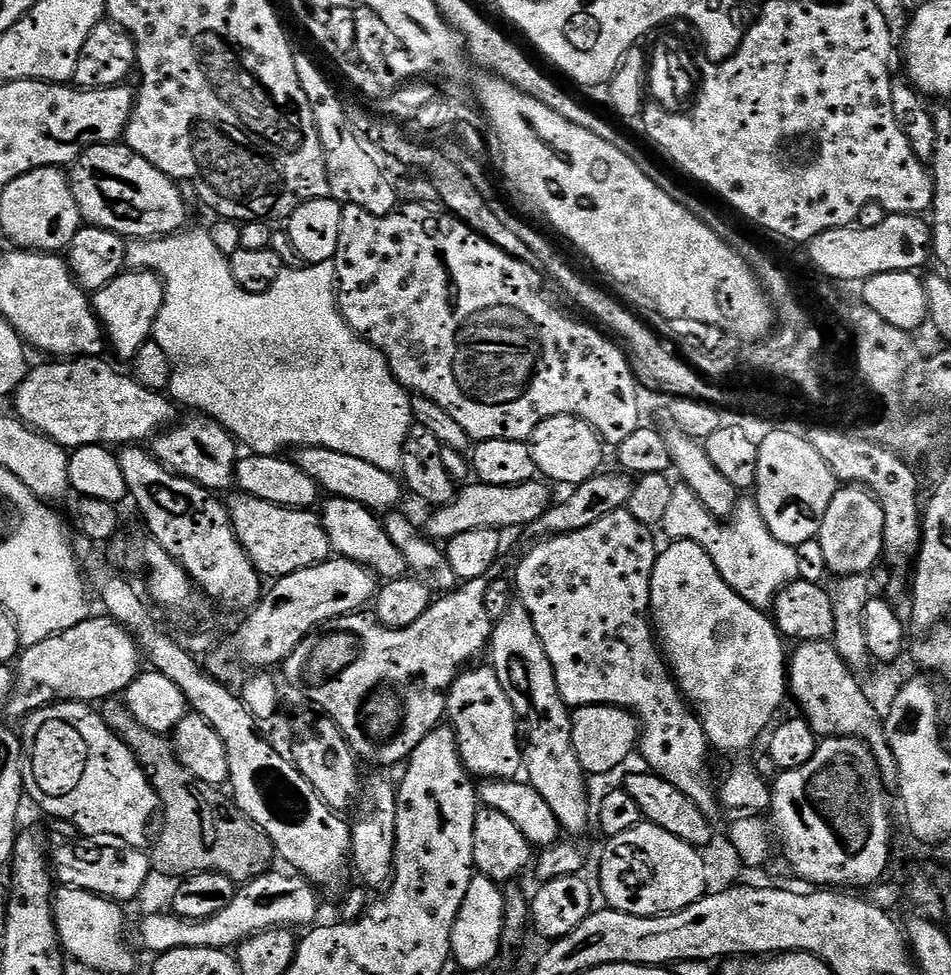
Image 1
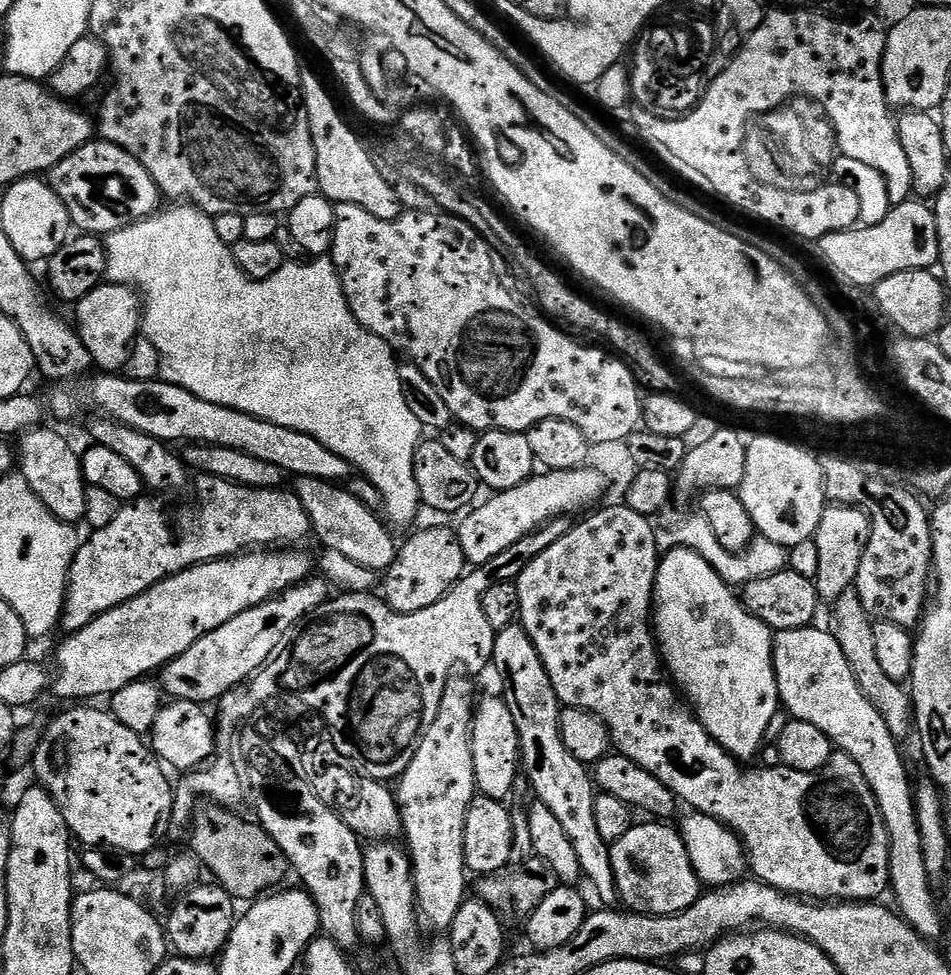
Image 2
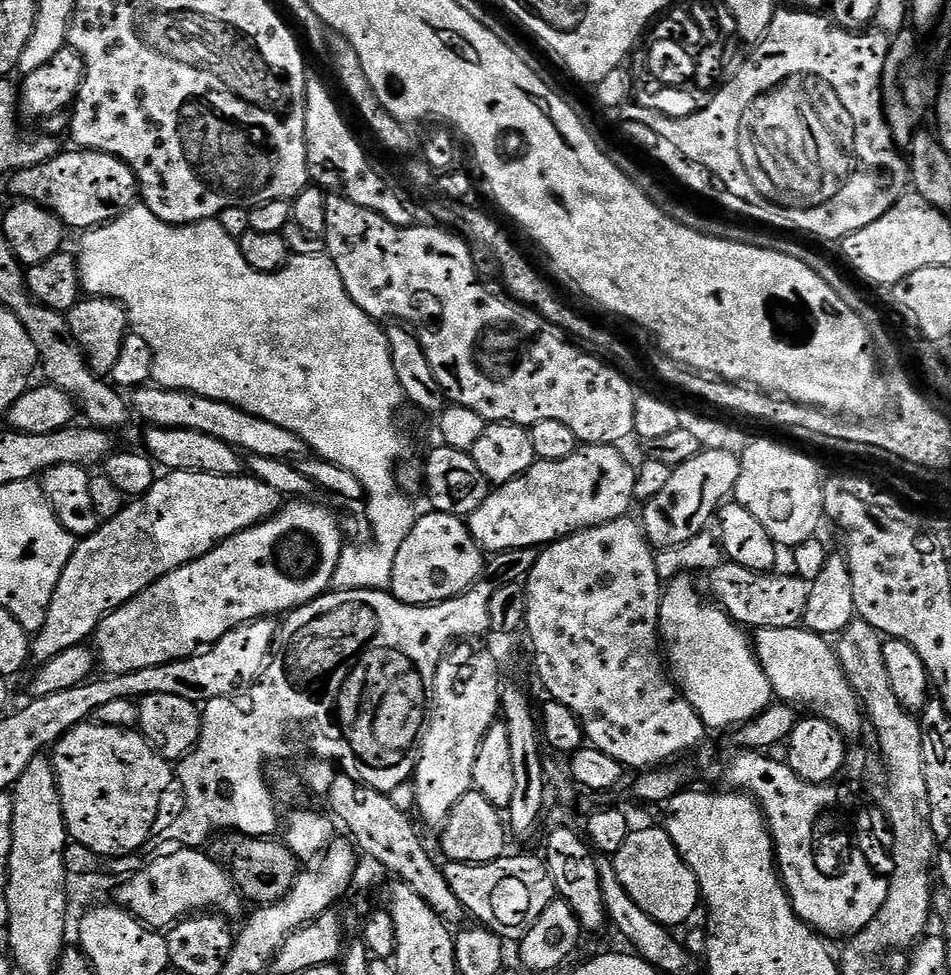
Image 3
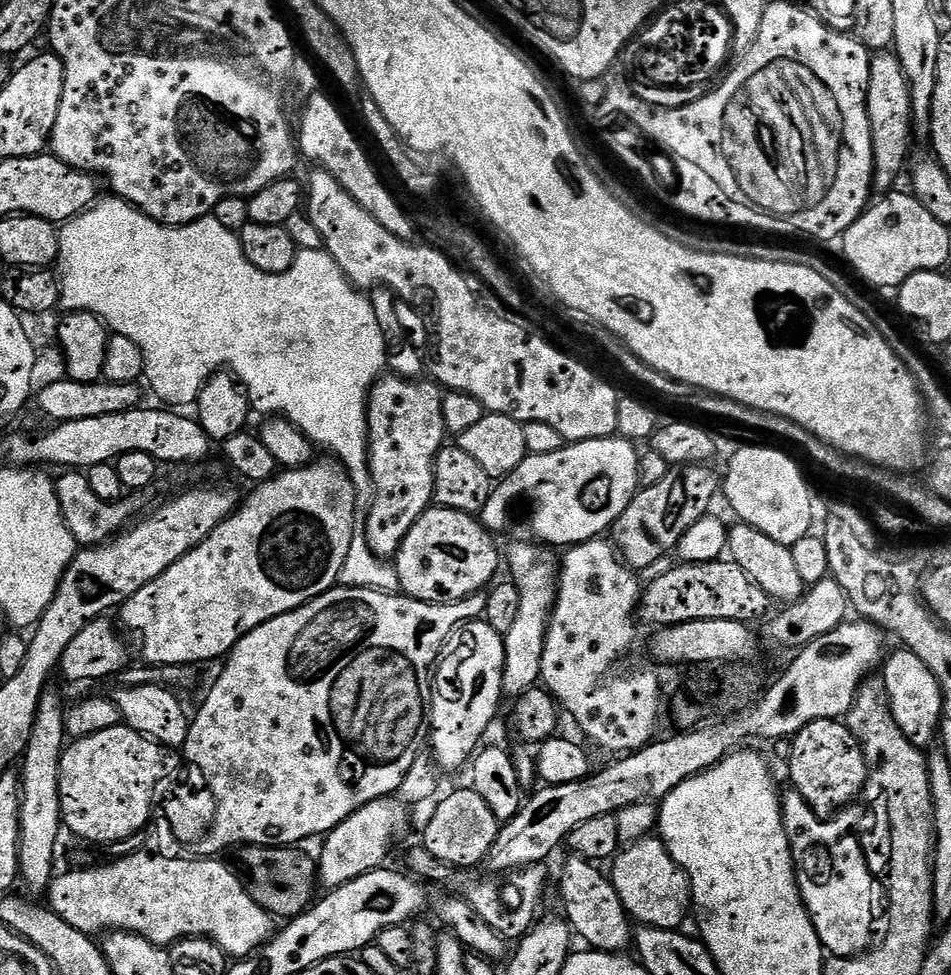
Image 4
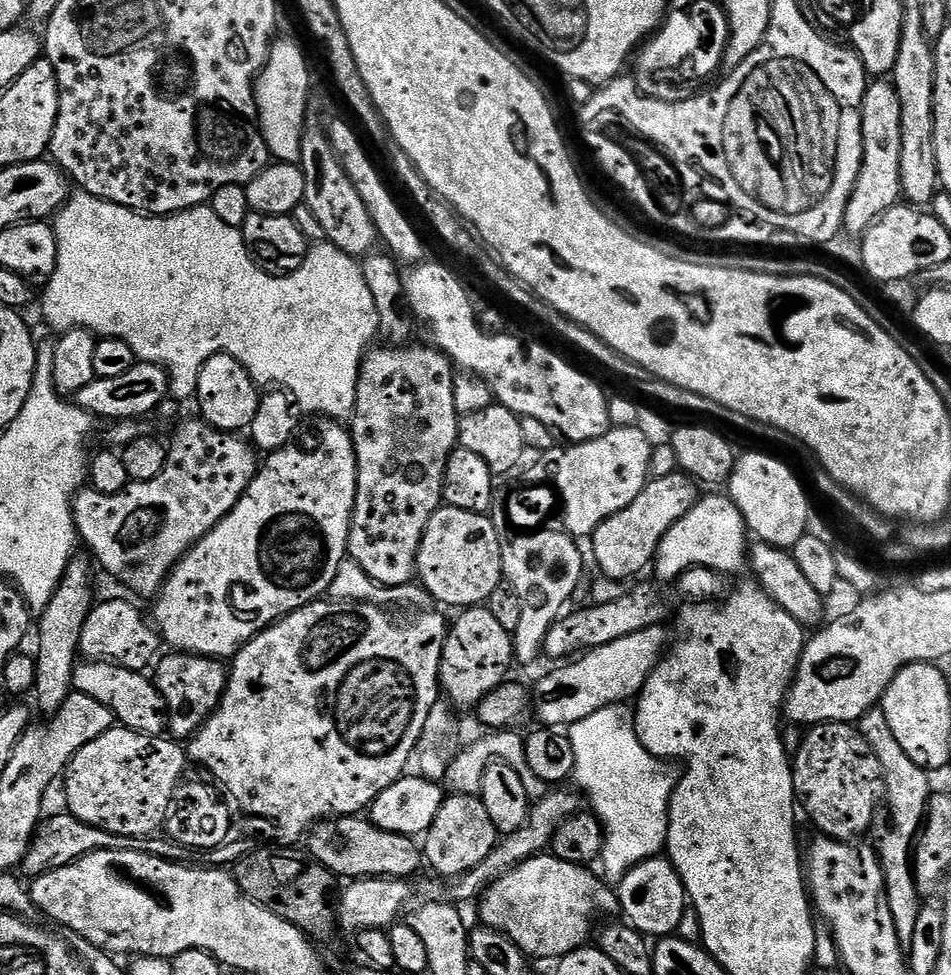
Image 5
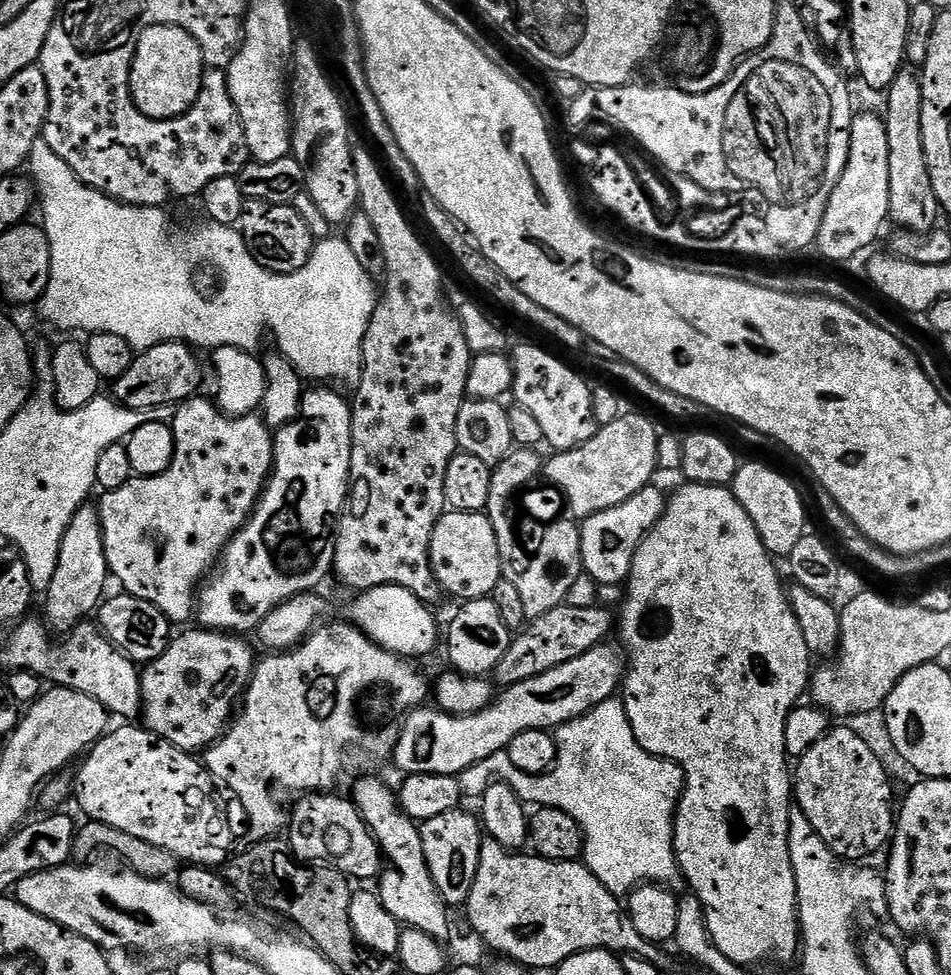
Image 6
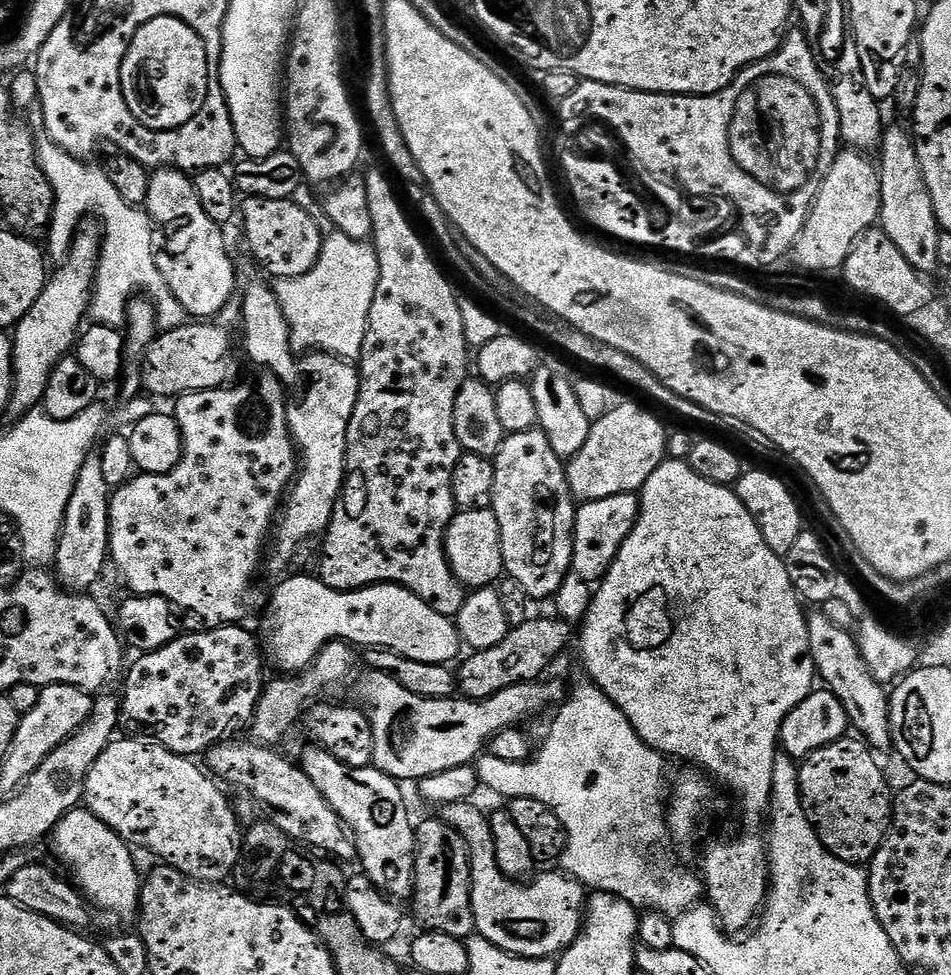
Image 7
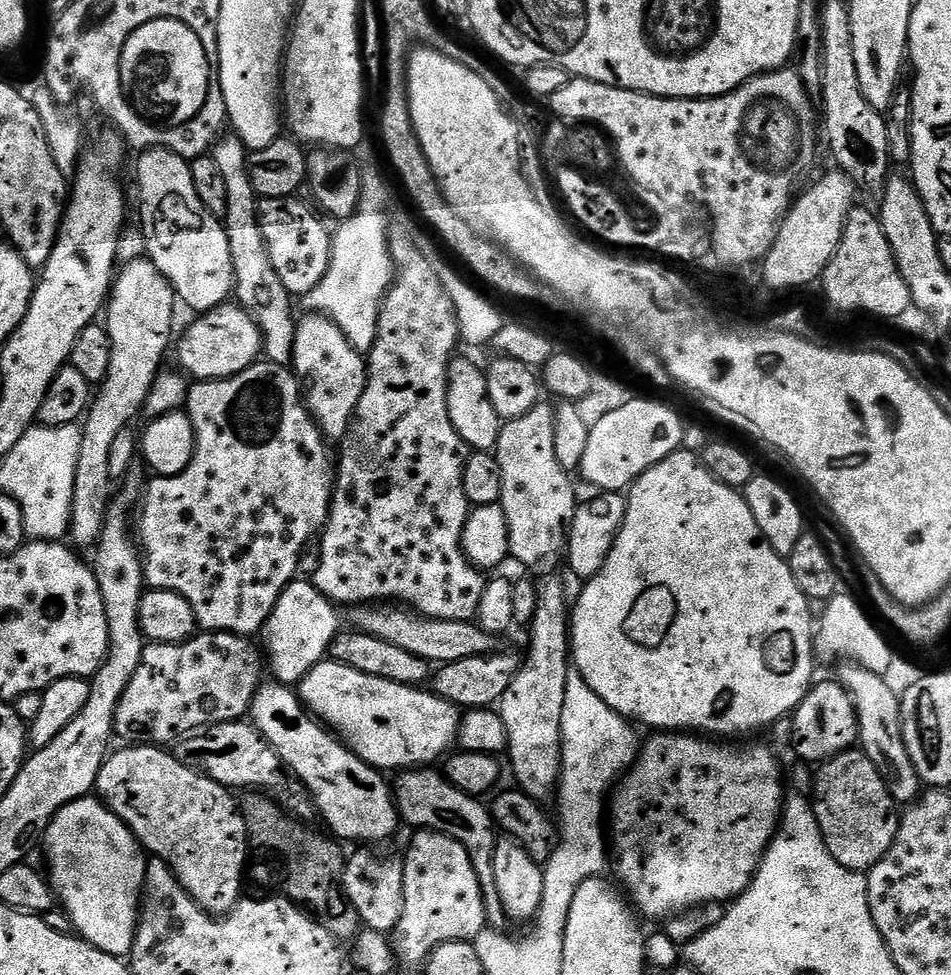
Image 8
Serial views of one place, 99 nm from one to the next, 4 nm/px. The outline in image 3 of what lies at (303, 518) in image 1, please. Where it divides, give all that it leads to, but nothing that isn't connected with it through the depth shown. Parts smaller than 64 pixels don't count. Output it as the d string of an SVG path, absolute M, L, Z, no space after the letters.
M165 471L156 479L154 486L146 490L146 494L125 503L122 514L103 521L95 532L77 543L74 554L70 554L70 562L66 562L66 570L62 570L62 578L58 578L58 586L50 598L46 622L42 622L42 626L31 637L31 659L37 665L42 665L54 658L54 654L62 654L62 650L70 646L85 643L99 628L105 616L133 600L155 580L162 579L192 560L202 558L234 534L252 528L262 520L269 520L281 507L282 496L278 490L249 474L219 476L201 472Z

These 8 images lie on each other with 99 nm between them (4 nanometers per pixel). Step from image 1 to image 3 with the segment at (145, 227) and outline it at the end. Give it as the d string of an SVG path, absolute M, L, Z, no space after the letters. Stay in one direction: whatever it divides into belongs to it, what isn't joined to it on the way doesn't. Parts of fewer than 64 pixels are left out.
M87 150L61 151L46 163L33 168L20 168L11 173L8 184L17 201L29 200L50 210L69 229L99 228L117 220L138 200L136 176L118 158L105 152Z

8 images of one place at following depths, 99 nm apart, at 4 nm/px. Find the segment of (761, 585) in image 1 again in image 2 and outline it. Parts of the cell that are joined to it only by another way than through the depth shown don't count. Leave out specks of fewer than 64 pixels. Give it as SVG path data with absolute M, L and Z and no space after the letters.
M703 514L695 515L688 516L685 520L676 520L665 532L661 531L658 536L659 543L668 550L689 548L696 551L724 579L725 583L731 586L743 586L749 584L751 580L761 580L775 572L785 571L786 565L789 563L789 553L781 544L756 538L749 544L746 551L731 552L718 542L718 538L714 538L714 530L710 526L710 522L706 522Z

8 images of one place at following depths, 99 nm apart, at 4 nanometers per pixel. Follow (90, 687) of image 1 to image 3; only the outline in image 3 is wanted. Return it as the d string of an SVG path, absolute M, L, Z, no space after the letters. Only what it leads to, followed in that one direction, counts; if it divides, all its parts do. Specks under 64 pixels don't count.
M308 498L289 499L269 520L262 520L254 527L234 534L202 558L155 580L133 600L114 609L94 633L99 667L104 668L107 675L117 676L146 670L146 666L162 666L166 662L183 660L205 646L218 643L223 636L230 634L232 628L249 624L251 620L279 617L323 596L329 591L346 541L340 537L340 524L335 514L326 505L312 502Z

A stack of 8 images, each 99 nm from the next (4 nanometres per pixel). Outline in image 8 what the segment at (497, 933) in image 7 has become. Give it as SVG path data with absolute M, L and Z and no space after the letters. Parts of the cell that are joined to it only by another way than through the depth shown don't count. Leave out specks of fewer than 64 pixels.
M404 770L395 777L394 799L405 825L413 824L413 829L440 832L451 840L458 841L467 852L470 862L480 879L480 889L484 895L484 909L488 915L488 924L500 926L506 917L502 910L502 902L494 886L494 870L492 869L492 851L498 839L498 829L492 814L483 799L468 795L458 790L450 781L436 770Z

